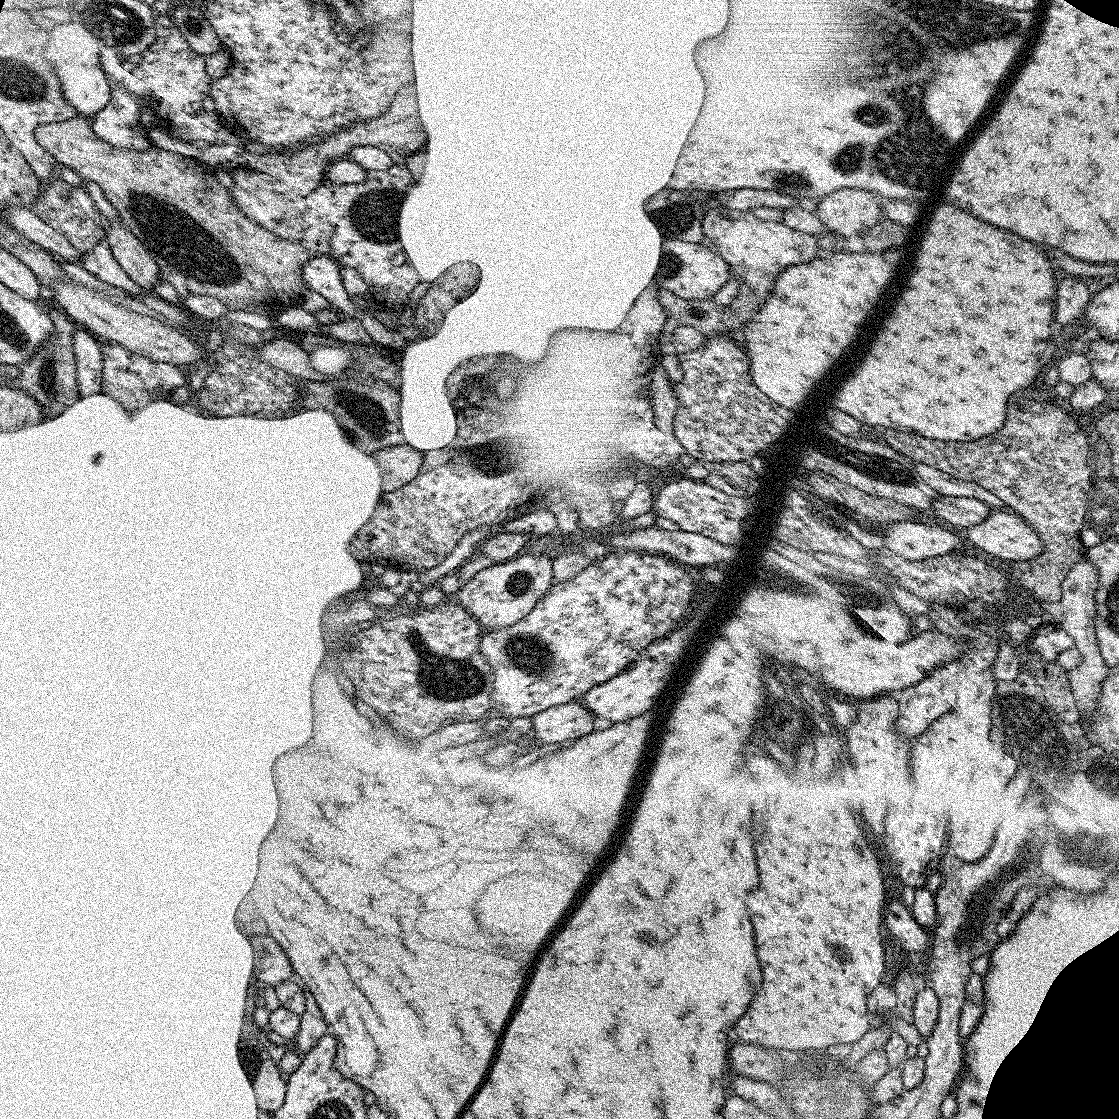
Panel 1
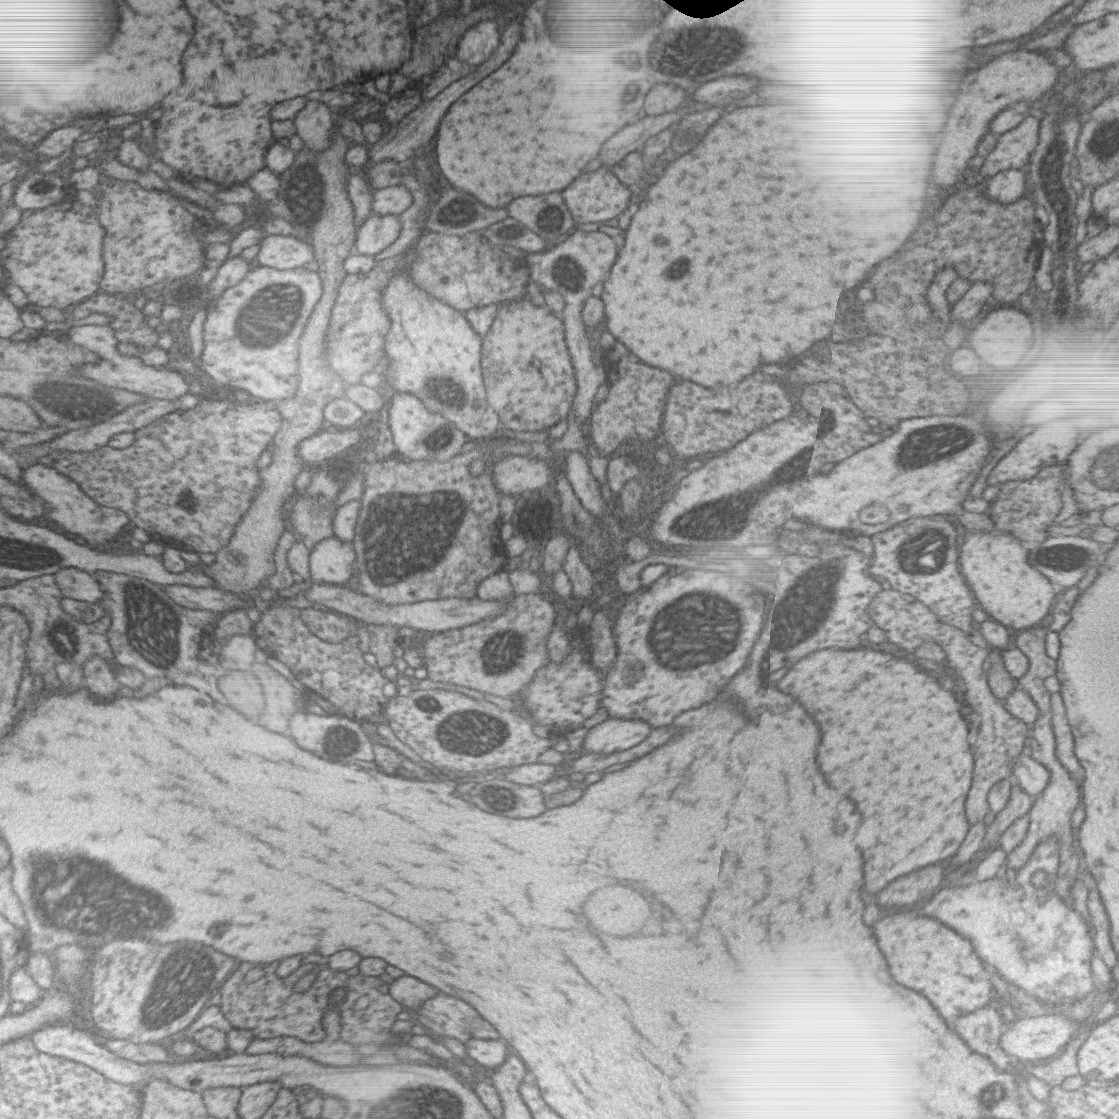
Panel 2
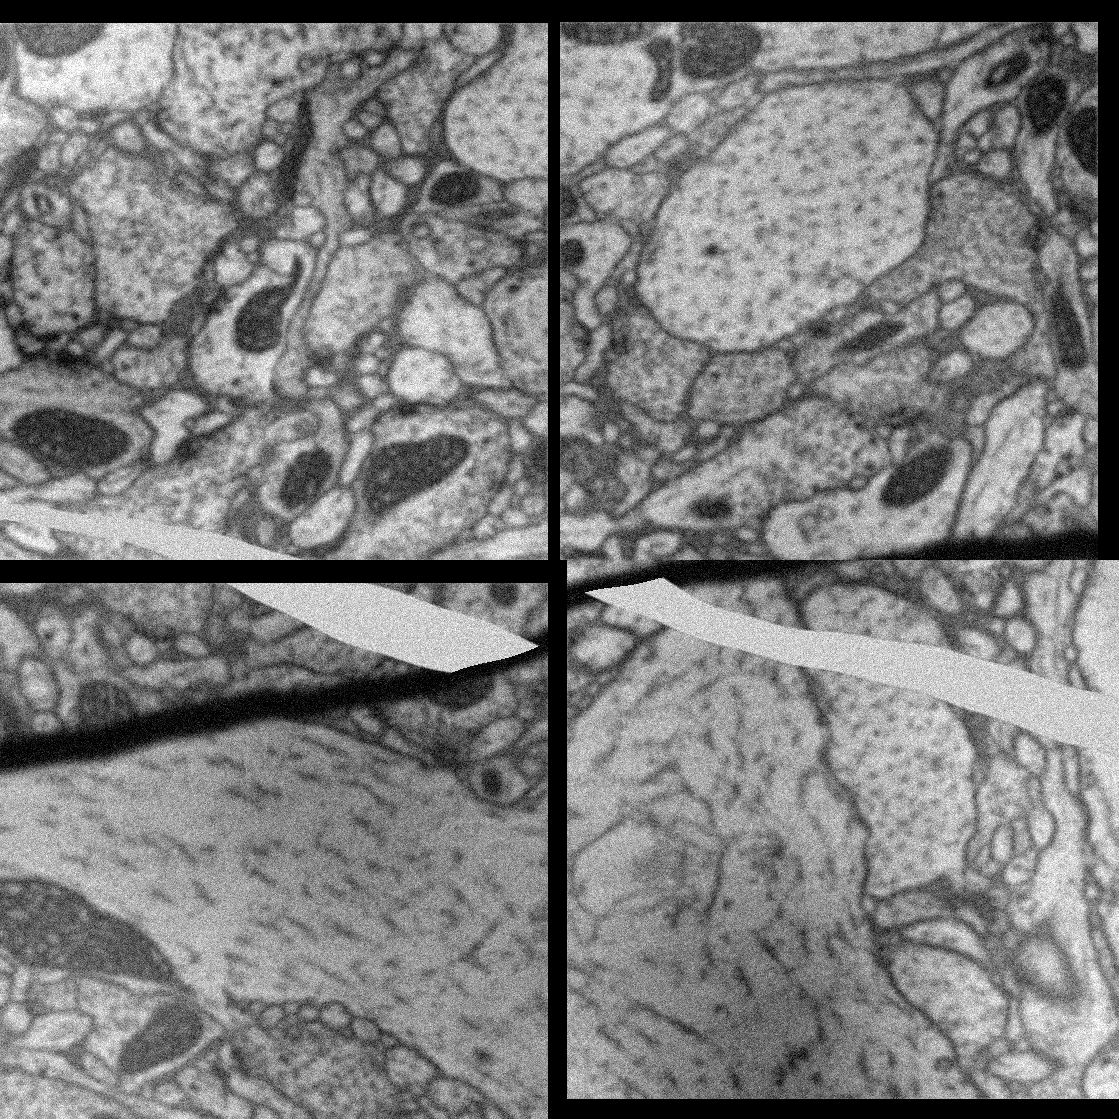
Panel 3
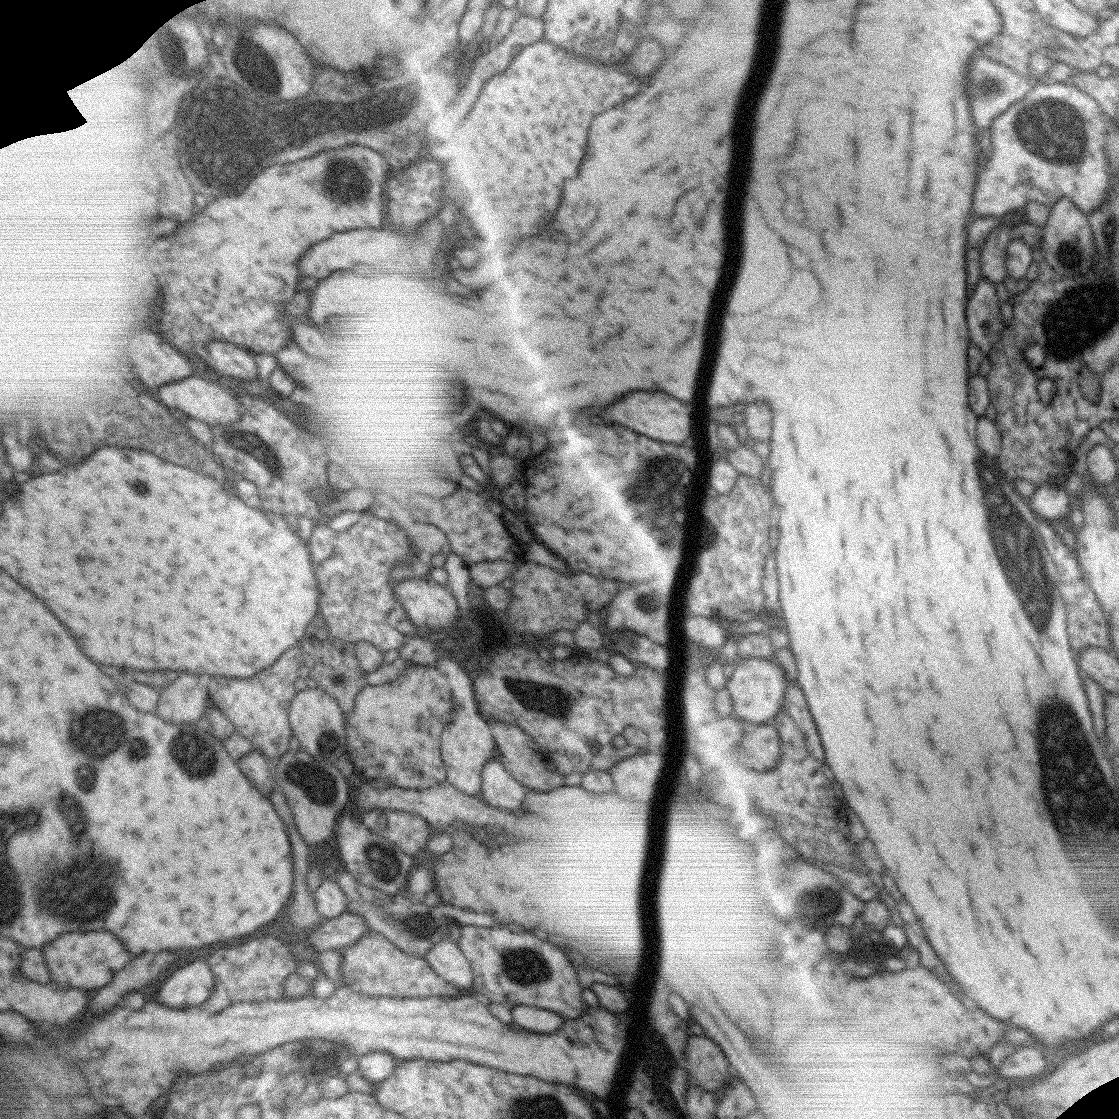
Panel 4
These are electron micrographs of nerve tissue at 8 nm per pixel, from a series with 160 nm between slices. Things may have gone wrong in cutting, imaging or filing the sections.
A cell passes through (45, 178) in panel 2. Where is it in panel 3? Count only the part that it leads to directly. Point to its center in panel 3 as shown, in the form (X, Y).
(47, 205)

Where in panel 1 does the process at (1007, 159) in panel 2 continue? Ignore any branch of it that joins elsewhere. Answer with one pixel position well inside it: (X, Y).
(1110, 364)

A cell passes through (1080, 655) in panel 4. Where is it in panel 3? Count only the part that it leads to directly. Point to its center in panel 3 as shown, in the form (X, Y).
(55, 1032)

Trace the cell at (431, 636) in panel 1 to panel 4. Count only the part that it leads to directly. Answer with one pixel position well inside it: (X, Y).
(723, 547)

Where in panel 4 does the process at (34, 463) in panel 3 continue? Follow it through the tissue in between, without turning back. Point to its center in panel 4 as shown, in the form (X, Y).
(707, 1066)

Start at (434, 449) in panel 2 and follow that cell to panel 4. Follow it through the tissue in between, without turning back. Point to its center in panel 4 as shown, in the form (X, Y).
(503, 791)

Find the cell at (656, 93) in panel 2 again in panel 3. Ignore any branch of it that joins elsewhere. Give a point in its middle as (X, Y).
(691, 111)

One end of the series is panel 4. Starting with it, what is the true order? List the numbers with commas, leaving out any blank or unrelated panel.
4, 1, 3, 2

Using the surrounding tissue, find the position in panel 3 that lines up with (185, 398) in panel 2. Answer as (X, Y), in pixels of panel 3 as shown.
(180, 425)

